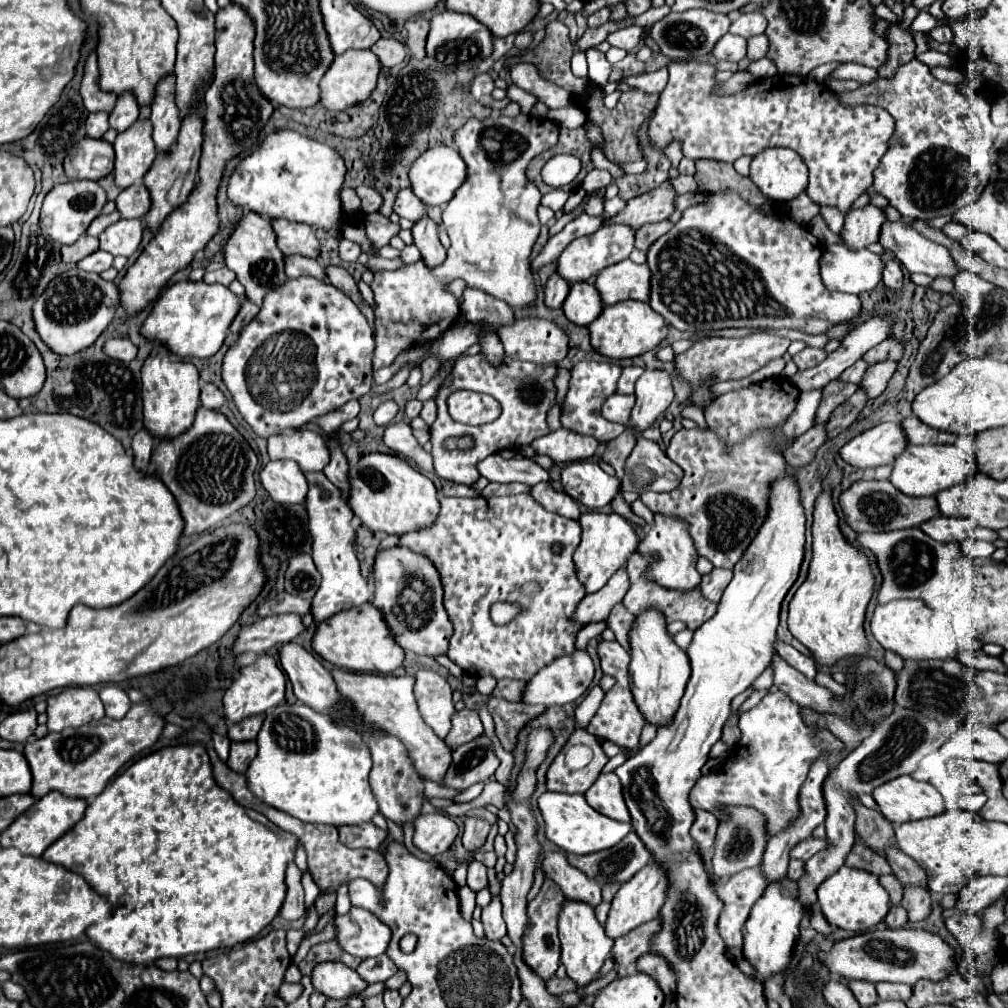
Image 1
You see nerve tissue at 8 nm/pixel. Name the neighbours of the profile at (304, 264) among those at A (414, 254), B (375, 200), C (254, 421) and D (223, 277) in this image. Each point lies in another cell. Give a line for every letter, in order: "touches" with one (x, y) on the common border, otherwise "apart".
A: apart
B: apart
C: touches (309, 276)
D: apart

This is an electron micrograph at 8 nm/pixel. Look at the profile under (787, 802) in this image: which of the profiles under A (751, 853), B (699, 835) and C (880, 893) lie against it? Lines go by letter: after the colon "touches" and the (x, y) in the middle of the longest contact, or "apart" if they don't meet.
A: touches (745, 805)
B: touches (709, 812)
C: apart

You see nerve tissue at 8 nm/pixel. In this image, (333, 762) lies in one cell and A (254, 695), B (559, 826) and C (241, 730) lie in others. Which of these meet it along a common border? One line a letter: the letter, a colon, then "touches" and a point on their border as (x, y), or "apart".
A: touches (272, 707)
B: apart
C: touches (261, 726)

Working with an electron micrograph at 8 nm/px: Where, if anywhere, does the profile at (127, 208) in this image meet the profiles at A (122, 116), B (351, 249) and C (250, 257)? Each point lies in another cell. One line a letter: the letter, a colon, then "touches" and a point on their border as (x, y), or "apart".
A: apart
B: apart
C: apart

